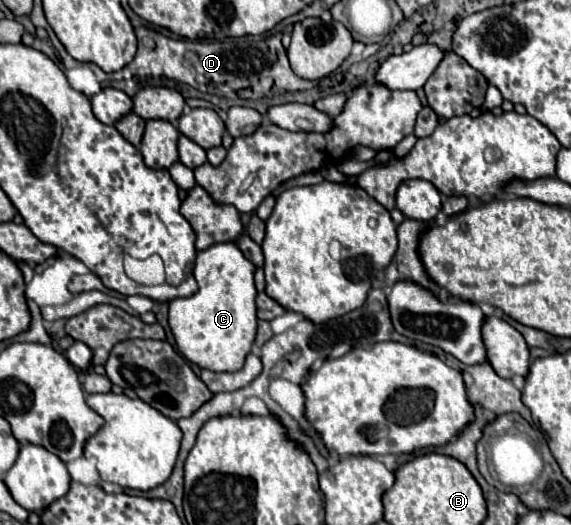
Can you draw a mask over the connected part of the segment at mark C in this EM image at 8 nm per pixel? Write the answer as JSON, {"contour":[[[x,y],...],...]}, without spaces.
{"contour":[[[216,243],[196,255],[194,277],[198,291],[190,297],[170,301],[168,325],[176,339],[178,351],[200,369],[238,371],[256,337],[256,287],[254,265],[242,255],[236,243]]]}

